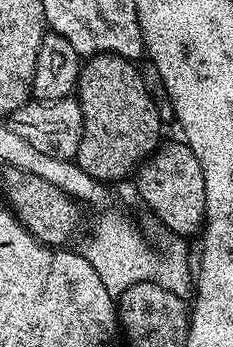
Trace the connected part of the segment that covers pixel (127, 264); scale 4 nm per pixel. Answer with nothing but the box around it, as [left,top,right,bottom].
[82,211,190,297]

